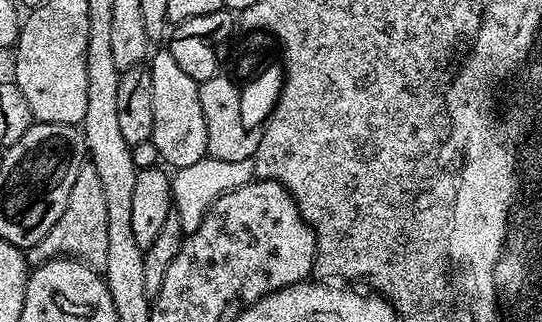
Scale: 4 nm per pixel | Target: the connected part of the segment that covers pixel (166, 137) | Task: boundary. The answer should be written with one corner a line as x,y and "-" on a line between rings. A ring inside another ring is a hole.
168,49
157,51
155,50
148,59
152,73
152,113
154,114
154,128
150,138
154,140
159,160
167,168
177,169
207,158
208,129
204,129
204,109
200,109
199,83
188,77
188,73
180,69
180,65
176,65
176,57
172,57

